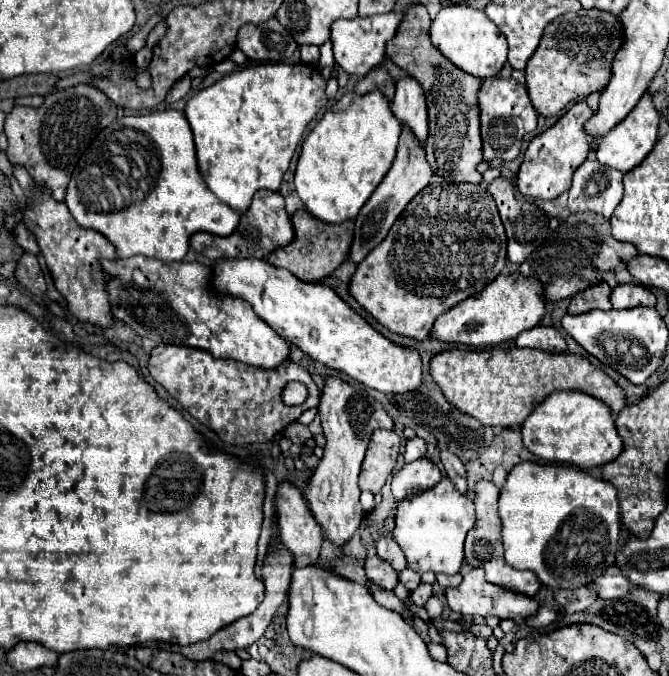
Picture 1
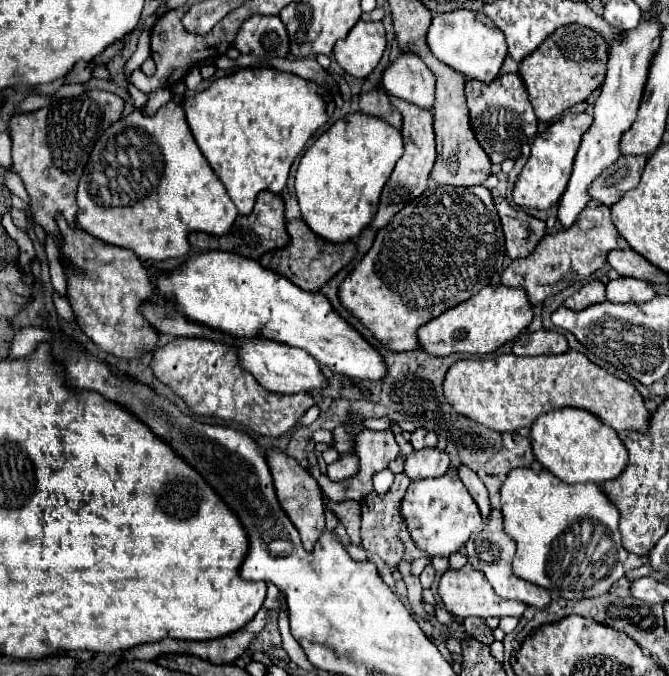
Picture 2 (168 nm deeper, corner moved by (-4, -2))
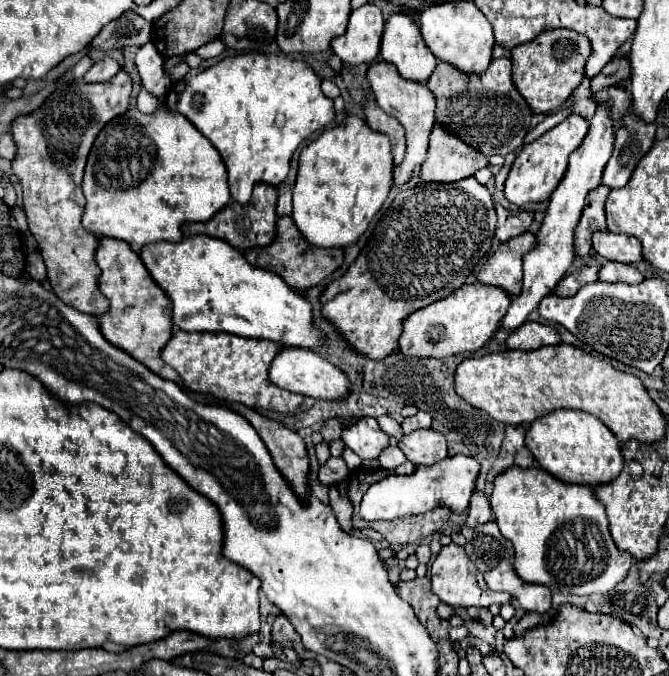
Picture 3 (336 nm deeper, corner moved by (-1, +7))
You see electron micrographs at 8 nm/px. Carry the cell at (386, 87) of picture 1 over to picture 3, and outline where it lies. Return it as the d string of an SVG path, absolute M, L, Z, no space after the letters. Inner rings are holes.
M369 102L365 106L365 118L367 118L367 124L371 130L389 136L393 164L399 166L405 156L405 130L403 130L401 122L397 122L397 118L393 118L393 116L385 114L375 102Z

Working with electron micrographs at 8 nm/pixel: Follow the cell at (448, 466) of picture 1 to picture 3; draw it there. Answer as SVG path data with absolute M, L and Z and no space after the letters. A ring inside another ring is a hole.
M475 492L473 498L471 498L471 504L469 504L469 514L467 514L465 526L475 528L475 526L485 524L489 520L493 520L493 512L491 512L489 500L487 500L487 496L481 496L481 494Z

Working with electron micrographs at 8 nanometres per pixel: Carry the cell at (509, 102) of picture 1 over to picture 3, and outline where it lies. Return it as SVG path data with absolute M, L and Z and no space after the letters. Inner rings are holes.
M495 58L481 74L465 74L449 64L437 62L427 80L429 90L437 98L435 118L453 136L479 150L485 156L509 154L523 146L529 132L531 110L511 82L511 60Z

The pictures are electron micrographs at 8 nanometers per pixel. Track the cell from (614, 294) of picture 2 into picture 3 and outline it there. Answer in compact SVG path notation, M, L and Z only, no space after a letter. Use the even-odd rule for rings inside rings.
M607 262L599 270L599 278L605 282L627 282L637 284L643 280L643 274L633 264L621 264L621 262Z

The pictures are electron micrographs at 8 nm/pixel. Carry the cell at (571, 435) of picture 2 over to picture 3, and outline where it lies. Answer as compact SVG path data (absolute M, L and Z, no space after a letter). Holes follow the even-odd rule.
M555 410L553 414L539 418L527 430L525 444L537 464L565 484L597 486L613 482L625 464L621 444L613 432L599 418L581 410Z

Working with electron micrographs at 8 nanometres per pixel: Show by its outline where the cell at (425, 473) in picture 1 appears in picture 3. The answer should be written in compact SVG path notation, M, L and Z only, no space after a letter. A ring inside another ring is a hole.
M433 428L429 430L417 430L407 434L401 442L399 448L403 454L413 462L413 464L435 464L443 458L447 458L447 442L445 436Z

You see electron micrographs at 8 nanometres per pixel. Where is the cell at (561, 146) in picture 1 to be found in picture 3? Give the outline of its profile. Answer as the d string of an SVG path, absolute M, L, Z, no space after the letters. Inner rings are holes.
M569 114L561 124L547 130L537 140L525 144L523 150L517 154L517 158L515 158L511 170L509 170L509 176L505 180L505 190L503 190L505 198L515 206L549 200L549 196L559 186L559 182L561 182L561 178L567 170L569 154L575 152L581 146L587 130L589 130L587 120L583 120L577 114Z

